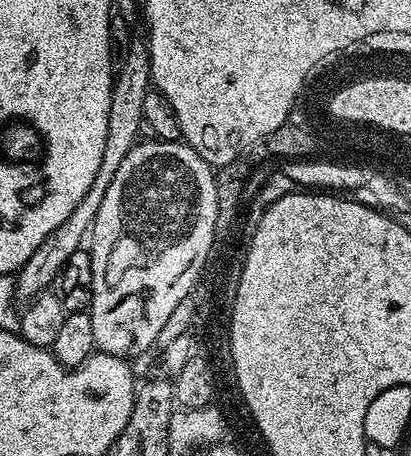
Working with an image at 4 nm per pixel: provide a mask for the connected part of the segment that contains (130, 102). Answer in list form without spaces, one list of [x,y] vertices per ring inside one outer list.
[[[133,37],[127,50],[120,62],[117,74],[114,79],[113,100],[109,105],[108,116],[108,133],[104,140],[104,156],[100,159],[100,169],[96,171],[96,180],[92,180],[88,192],[84,192],[84,197],[80,199],[80,204],[72,208],[72,216],[56,228],[32,252],[32,256],[22,266],[20,273],[17,275],[17,293],[26,297],[26,300],[33,300],[39,294],[49,291],[54,285],[54,277],[60,272],[60,268],[72,256],[72,252],[83,249],[87,241],[90,227],[94,225],[96,212],[100,212],[100,204],[104,204],[104,192],[108,192],[108,184],[112,184],[112,176],[116,176],[116,168],[124,164],[124,156],[137,145],[139,136],[138,132],[144,126],[144,100],[152,90],[151,83],[151,56],[149,43],[145,37]]]

